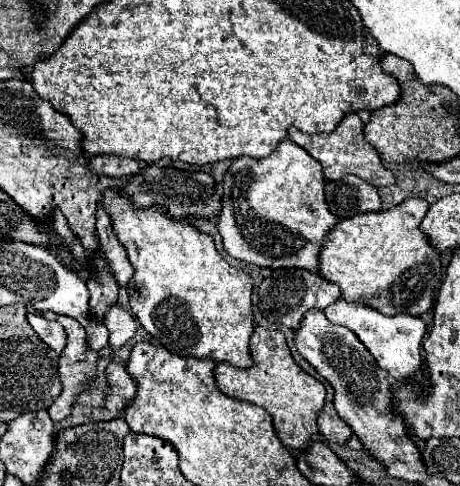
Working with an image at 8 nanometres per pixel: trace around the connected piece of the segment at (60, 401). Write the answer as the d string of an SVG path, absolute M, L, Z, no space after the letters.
M58 316L58 322L64 326L64 330L66 330L66 334L68 334L68 344L66 344L66 348L62 350L60 360L58 360L58 376L60 376L60 382L62 382L62 392L60 392L60 396L54 400L54 404L48 408L50 418L52 418L54 422L60 422L60 420L64 420L64 418L70 416L72 406L74 406L78 394L80 394L82 390L86 390L86 386L88 386L90 380L96 378L96 364L98 364L98 358L100 358L98 352L90 350L88 342L86 342L86 332L84 332L84 328L78 324L78 320L72 320L72 318L66 318L66 316Z

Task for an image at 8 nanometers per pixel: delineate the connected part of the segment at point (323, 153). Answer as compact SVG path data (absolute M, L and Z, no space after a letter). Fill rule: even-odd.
M348 114L336 126L336 130L330 134L304 134L296 128L290 128L288 138L294 144L298 144L300 148L304 148L312 158L316 158L322 164L326 180L340 180L346 174L354 174L354 176L360 176L362 180L366 180L368 184L372 184L376 188L388 186L394 182L394 174L382 166L382 160L380 160L376 148L364 140L362 128L364 128L364 124L358 118L358 114Z

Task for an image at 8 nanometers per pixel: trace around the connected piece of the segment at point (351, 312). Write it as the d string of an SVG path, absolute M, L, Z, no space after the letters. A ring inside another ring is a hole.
M336 300L332 306L324 310L326 318L334 324L350 328L360 342L370 350L370 354L376 358L376 362L388 370L394 378L402 378L404 382L412 380L412 376L418 372L418 366L422 366L422 340L424 340L424 322L416 316L408 314L396 314L396 316L384 316L376 312L374 308L368 308L364 304L348 304L346 300Z

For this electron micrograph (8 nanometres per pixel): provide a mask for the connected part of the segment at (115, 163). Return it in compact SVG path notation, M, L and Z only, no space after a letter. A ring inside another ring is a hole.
M102 154L102 156L90 158L90 170L96 172L96 174L110 176L110 178L126 178L126 176L138 174L140 162L134 160L134 158Z

